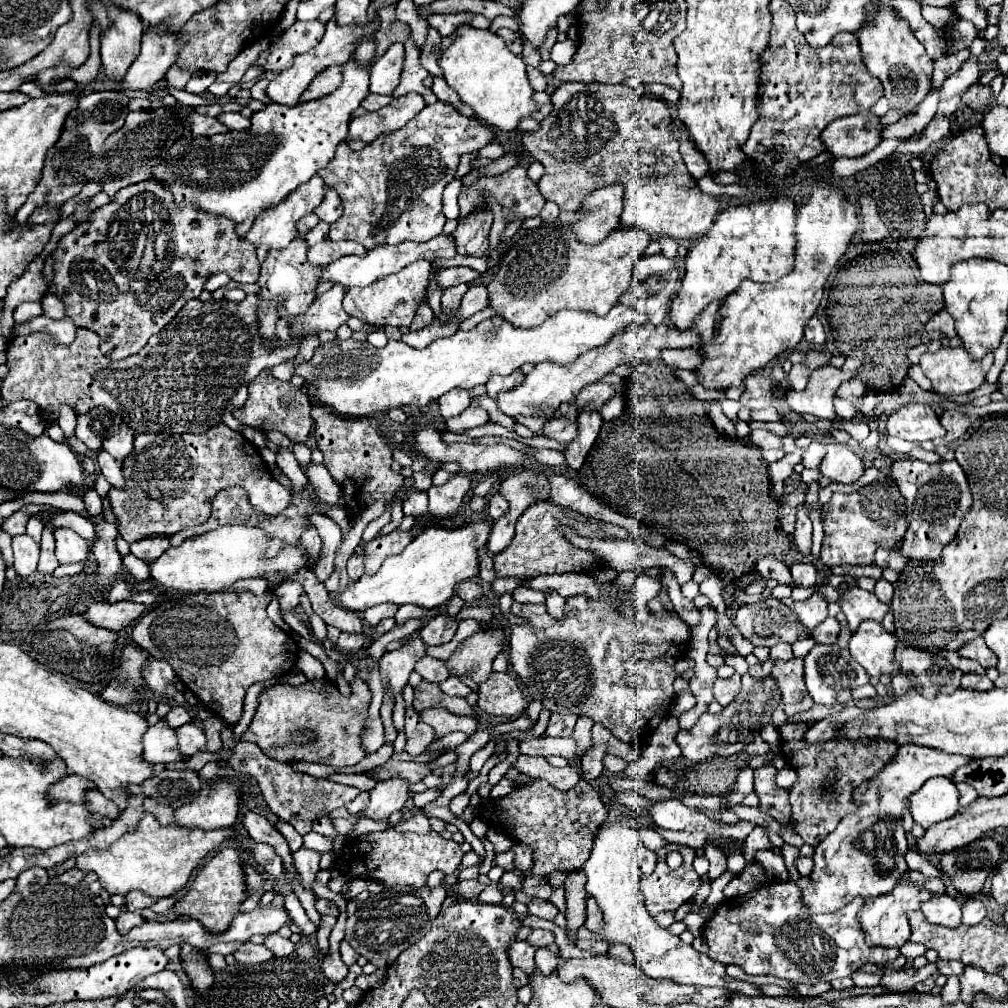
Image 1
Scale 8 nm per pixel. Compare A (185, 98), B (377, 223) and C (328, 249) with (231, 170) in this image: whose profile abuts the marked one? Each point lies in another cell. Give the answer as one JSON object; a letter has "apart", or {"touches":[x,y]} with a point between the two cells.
{"A":"apart","B":{"touches":[331,159]},"C":"apart"}

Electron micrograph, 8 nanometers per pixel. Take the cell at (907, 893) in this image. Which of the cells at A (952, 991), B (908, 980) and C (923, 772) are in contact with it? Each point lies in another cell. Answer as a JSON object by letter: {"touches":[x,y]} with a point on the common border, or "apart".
{"A":"apart","B":"apart","C":{"touches":[885,893]}}

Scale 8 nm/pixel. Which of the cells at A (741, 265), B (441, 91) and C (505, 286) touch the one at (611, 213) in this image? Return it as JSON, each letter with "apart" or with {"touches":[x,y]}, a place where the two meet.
{"A":"apart","B":"apart","C":{"touches":[588,244]}}

